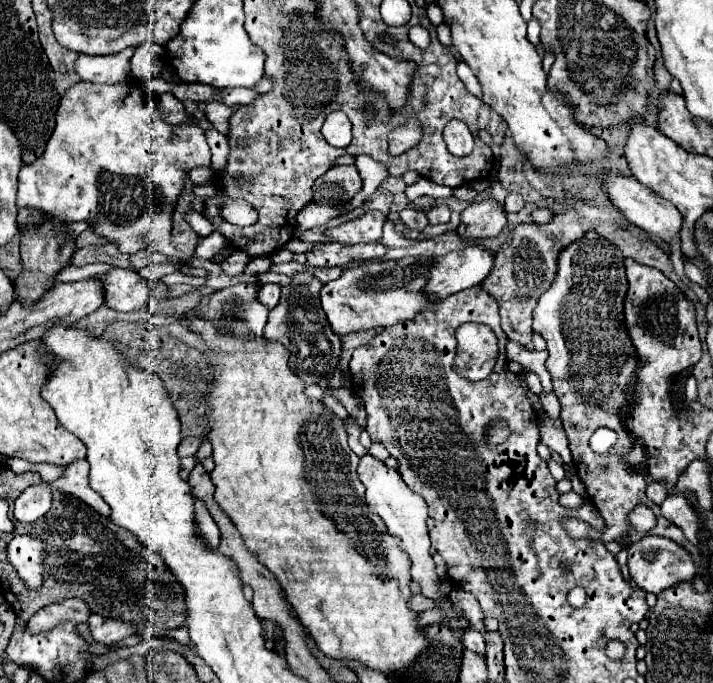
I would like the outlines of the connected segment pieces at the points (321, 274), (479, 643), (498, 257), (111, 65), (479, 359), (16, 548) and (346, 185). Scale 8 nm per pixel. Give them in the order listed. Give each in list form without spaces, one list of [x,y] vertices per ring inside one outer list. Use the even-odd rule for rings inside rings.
[[[319,266],[319,268],[315,268],[315,278],[319,278],[323,284],[327,284],[329,280],[339,278],[341,274],[343,274],[343,270],[341,270],[339,266],[333,266],[333,268],[329,268],[329,266]]]
[[[469,632],[467,634],[467,640],[463,644],[465,644],[465,648],[469,648],[473,652],[479,652],[483,658],[486,658],[486,643],[479,632]]]
[[[575,208],[553,214],[553,218],[545,224],[535,224],[535,222],[517,224],[509,232],[507,240],[495,254],[493,272],[483,280],[483,288],[499,304],[501,328],[509,340],[515,340],[523,346],[531,342],[533,336],[531,314],[539,296],[551,286],[551,280],[555,278],[555,256],[559,254],[559,248],[565,248],[579,236],[583,236],[583,224]]]
[[[127,48],[119,54],[111,56],[87,56],[81,54],[77,60],[77,72],[87,82],[97,84],[117,84],[117,82],[133,82],[129,60],[135,50]]]
[[[464,323],[455,333],[457,352],[455,355],[455,372],[469,378],[481,380],[491,374],[497,360],[497,338],[485,328],[484,324]],[[459,350],[467,354],[459,354]]]
[[[15,536],[9,544],[9,560],[17,568],[21,580],[27,582],[29,588],[43,586],[43,552],[45,544],[33,536]]]
[[[333,166],[325,176],[315,180],[313,192],[319,204],[343,204],[353,200],[361,190],[361,176],[355,166]]]

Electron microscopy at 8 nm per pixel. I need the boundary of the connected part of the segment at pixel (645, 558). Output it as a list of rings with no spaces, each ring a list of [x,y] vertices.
[[[647,534],[639,542],[631,544],[627,552],[629,552],[627,566],[629,566],[631,580],[645,592],[659,594],[659,592],[663,592],[665,588],[669,588],[677,582],[693,580],[693,576],[697,574],[697,568],[695,568],[695,562],[693,562],[691,554],[683,546],[679,546],[677,542],[673,542],[669,538],[663,538],[663,536]]]

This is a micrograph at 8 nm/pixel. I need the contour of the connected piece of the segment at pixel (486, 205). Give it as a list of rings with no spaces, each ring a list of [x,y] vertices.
[[[483,200],[479,204],[471,204],[461,212],[459,236],[467,240],[483,240],[493,238],[505,226],[505,212],[503,206],[493,200]]]

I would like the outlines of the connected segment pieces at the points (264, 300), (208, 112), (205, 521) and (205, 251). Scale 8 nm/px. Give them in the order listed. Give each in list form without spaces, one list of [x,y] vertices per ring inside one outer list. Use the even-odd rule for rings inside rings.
[[[265,284],[265,286],[259,286],[257,300],[263,306],[267,306],[269,310],[273,310],[279,304],[279,294],[281,294],[281,286],[279,284]]]
[[[211,98],[205,102],[205,108],[203,108],[203,114],[207,116],[207,120],[213,124],[215,130],[219,130],[221,134],[227,134],[227,118],[231,116],[233,108],[229,108],[227,104],[223,104],[219,98]]]
[[[195,500],[195,524],[199,530],[199,536],[203,536],[205,544],[209,548],[217,548],[219,546],[219,528],[215,524],[215,520],[211,518],[211,514],[207,512],[205,504],[201,500]]]
[[[214,231],[211,235],[203,238],[196,247],[196,255],[201,259],[210,257],[211,253],[221,251],[228,245],[228,240],[219,232]]]

